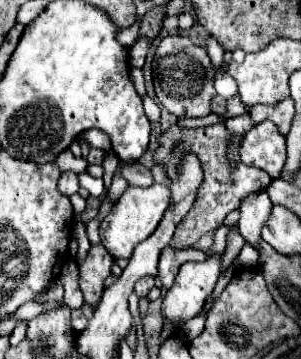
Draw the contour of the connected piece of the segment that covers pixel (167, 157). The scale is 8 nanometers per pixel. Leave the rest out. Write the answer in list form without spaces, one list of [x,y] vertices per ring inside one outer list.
[[[172,124],[166,132],[162,132],[156,138],[156,142],[158,142],[158,148],[154,152],[154,164],[162,166],[170,180],[178,178],[178,166],[186,154],[196,154],[200,164],[202,164],[202,170],[204,170],[204,182],[198,186],[196,200],[194,200],[190,212],[176,226],[174,238],[170,242],[172,248],[190,248],[204,234],[220,228],[224,224],[224,218],[232,210],[240,208],[242,200],[248,194],[262,192],[272,182],[270,176],[266,176],[266,172],[252,168],[252,166],[246,166],[244,162],[232,164],[228,160],[228,150],[230,150],[230,144],[234,142],[234,136],[226,130],[224,124],[214,124],[214,126],[206,126],[206,128],[182,128],[178,124]]]

